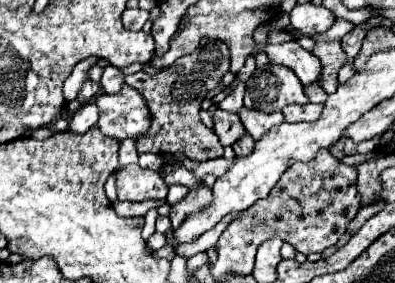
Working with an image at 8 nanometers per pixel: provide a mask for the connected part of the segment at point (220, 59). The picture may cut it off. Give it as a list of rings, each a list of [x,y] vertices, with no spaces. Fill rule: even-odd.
[[[203,40],[193,54],[183,56],[181,60],[153,76],[143,76],[143,70],[133,76],[125,76],[125,84],[137,88],[145,96],[145,102],[153,112],[153,128],[145,136],[139,136],[137,150],[155,152],[161,156],[183,152],[187,158],[201,162],[223,156],[221,142],[217,140],[215,132],[201,122],[199,112],[207,92],[213,90],[221,82],[221,76],[229,70],[229,62],[231,56],[225,42]]]

